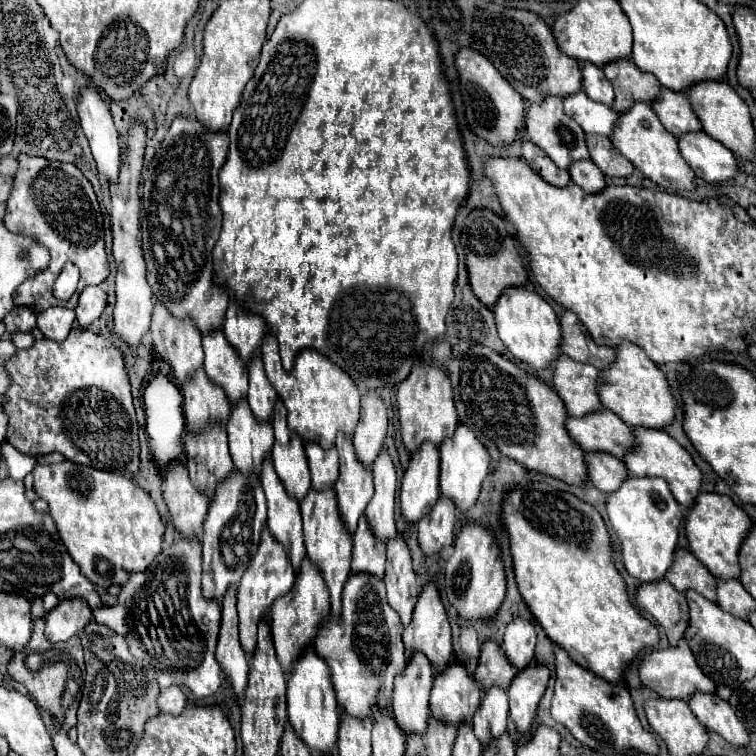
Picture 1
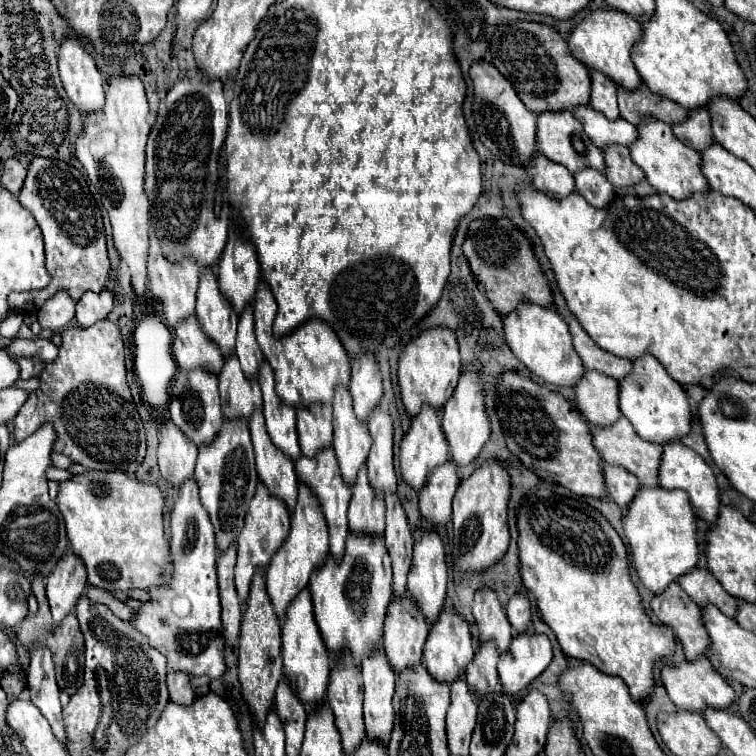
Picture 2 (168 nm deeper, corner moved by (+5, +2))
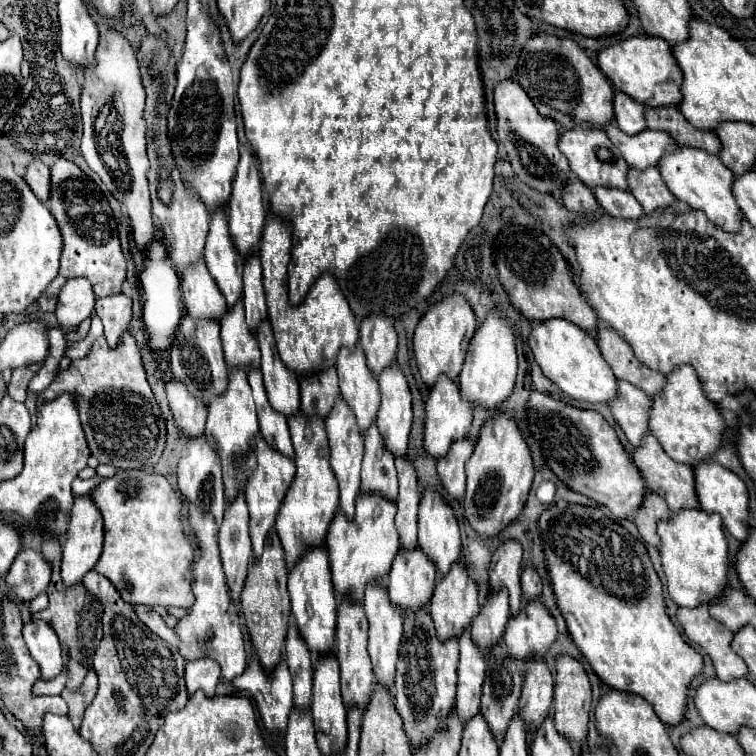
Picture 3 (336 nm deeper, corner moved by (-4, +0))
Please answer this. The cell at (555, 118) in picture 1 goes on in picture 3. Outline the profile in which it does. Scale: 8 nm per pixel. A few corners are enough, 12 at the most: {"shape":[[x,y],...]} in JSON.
{"shape":[[602,129],[560,131],[558,149],[588,187],[628,189],[628,163]]}

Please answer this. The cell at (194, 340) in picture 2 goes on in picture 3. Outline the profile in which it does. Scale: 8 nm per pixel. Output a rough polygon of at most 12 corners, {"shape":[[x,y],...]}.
{"shape":[[204,261],[182,275],[184,309],[220,323],[226,301]]}

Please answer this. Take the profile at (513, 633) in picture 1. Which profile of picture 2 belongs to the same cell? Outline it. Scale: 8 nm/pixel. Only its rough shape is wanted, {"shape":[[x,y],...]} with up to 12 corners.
{"shape":[[513,595],[507,617],[515,633],[531,627],[531,601]]}

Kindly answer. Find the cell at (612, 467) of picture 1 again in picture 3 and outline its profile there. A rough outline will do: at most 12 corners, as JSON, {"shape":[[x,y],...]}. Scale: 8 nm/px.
{"shape":[[654,491],[634,515],[642,539],[658,547],[658,519],[668,519],[664,497]]}

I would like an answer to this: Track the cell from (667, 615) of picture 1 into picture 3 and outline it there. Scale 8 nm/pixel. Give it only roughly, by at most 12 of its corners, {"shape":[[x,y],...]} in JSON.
{"shape":[[708,605],[678,609],[686,637],[710,655],[718,679],[748,675],[732,631]]}

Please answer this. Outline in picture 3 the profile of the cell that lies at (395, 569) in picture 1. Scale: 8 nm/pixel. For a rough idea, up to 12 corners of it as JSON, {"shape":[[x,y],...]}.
{"shape":[[396,461],[400,493],[396,529],[402,549],[418,547],[418,481],[414,467]]}

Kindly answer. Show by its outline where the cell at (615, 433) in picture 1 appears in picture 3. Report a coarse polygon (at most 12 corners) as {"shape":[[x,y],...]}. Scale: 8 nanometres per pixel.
{"shape":[[652,433],[632,451],[648,489],[676,513],[698,507],[690,465]]}

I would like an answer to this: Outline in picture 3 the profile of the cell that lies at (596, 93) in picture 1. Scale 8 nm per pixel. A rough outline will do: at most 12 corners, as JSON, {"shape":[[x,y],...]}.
{"shape":[[614,91],[614,121],[628,135],[646,129],[642,105]]}

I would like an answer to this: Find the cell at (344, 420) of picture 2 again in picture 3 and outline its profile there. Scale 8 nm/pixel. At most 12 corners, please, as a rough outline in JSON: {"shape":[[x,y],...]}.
{"shape":[[360,345],[340,349],[342,399],[366,435],[380,409]]}

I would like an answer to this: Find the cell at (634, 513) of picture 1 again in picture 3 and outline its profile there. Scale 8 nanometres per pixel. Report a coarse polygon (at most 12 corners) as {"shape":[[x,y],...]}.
{"shape":[[702,509],[660,519],[660,563],[680,607],[726,587],[722,521]]}

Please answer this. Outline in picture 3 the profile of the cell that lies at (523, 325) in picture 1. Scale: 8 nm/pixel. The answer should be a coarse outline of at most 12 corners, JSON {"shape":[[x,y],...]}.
{"shape":[[566,319],[532,327],[528,347],[568,397],[608,403],[616,377]]}

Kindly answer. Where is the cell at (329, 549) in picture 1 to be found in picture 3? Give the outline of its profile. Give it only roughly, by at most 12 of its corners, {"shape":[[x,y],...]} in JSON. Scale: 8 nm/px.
{"shape":[[342,399],[326,417],[340,511],[354,519],[364,441]]}

